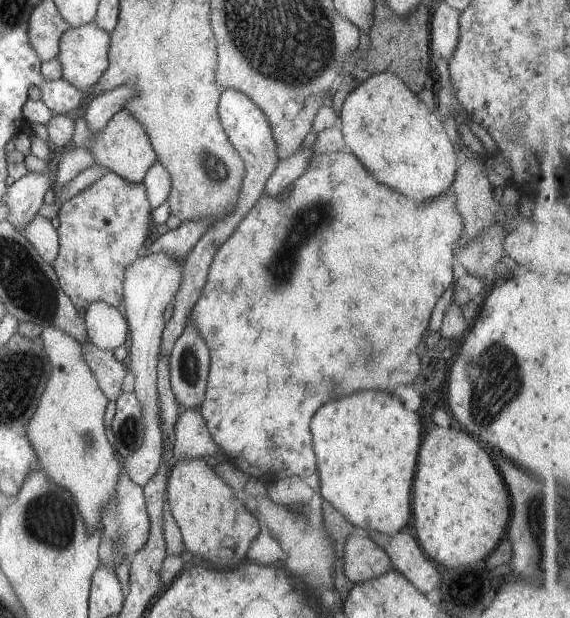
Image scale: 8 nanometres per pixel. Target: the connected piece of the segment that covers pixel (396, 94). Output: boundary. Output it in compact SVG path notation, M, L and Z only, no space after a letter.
M394 68L372 74L344 98L338 113L341 133L374 181L402 193L412 203L422 203L447 192L459 158L435 109L422 103L394 73Z

